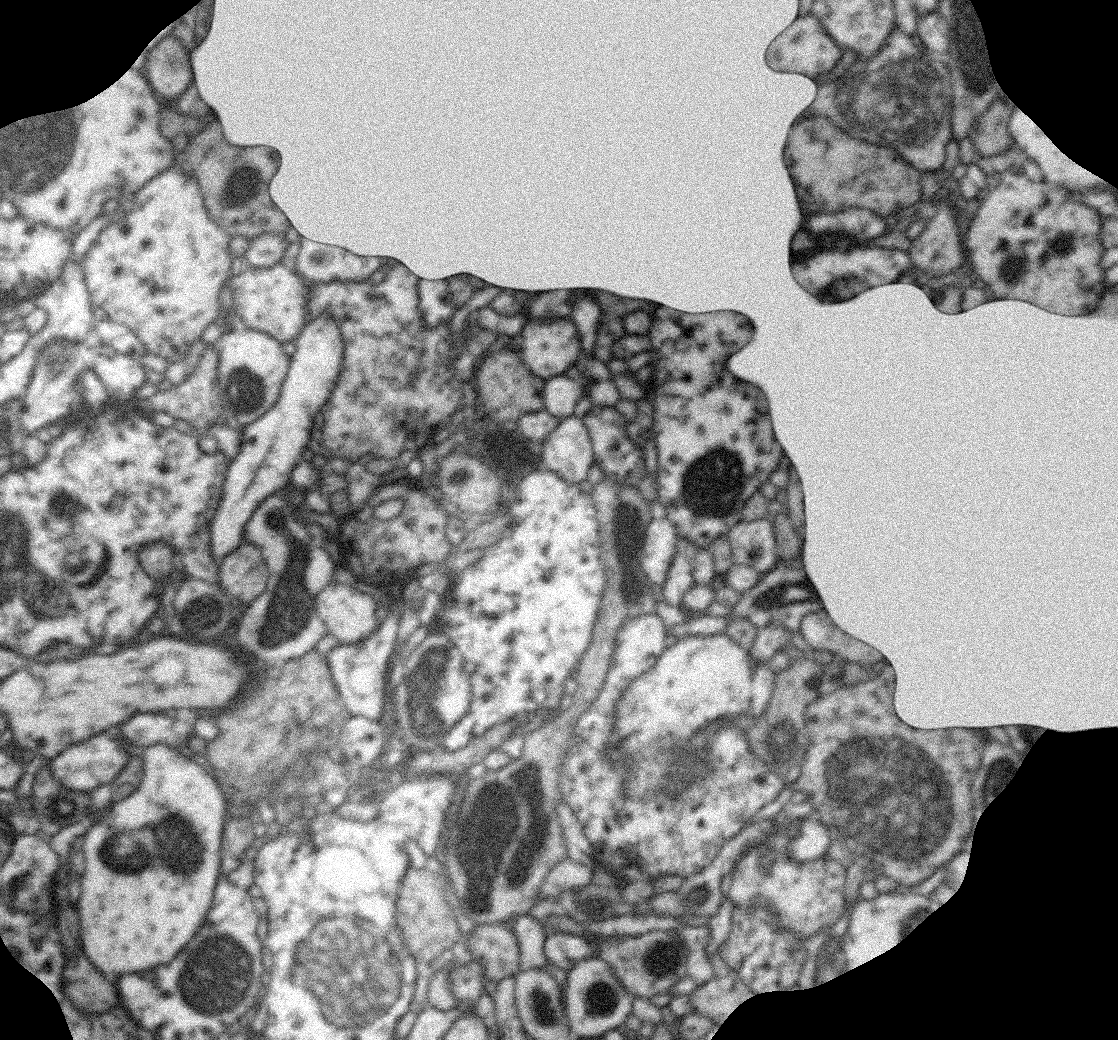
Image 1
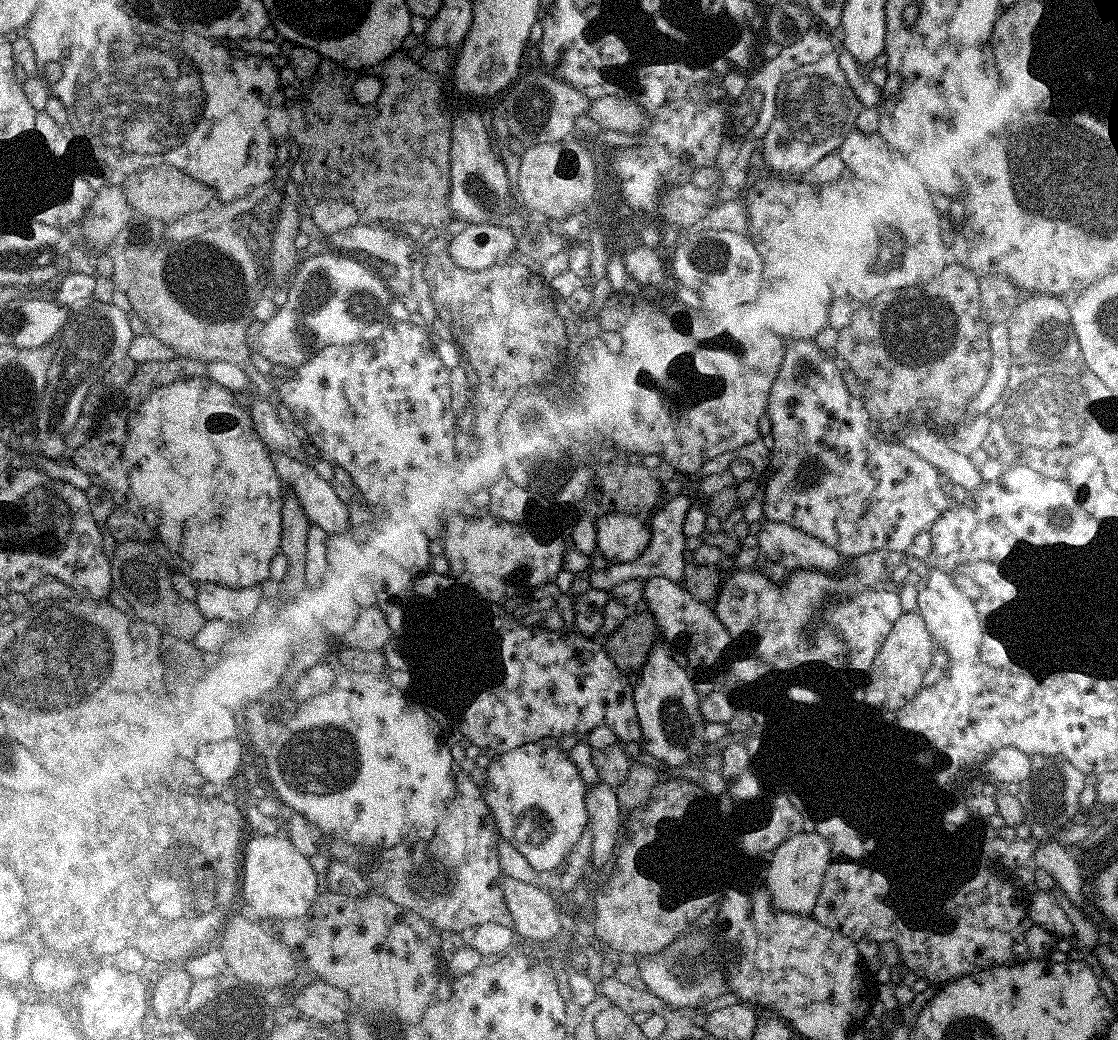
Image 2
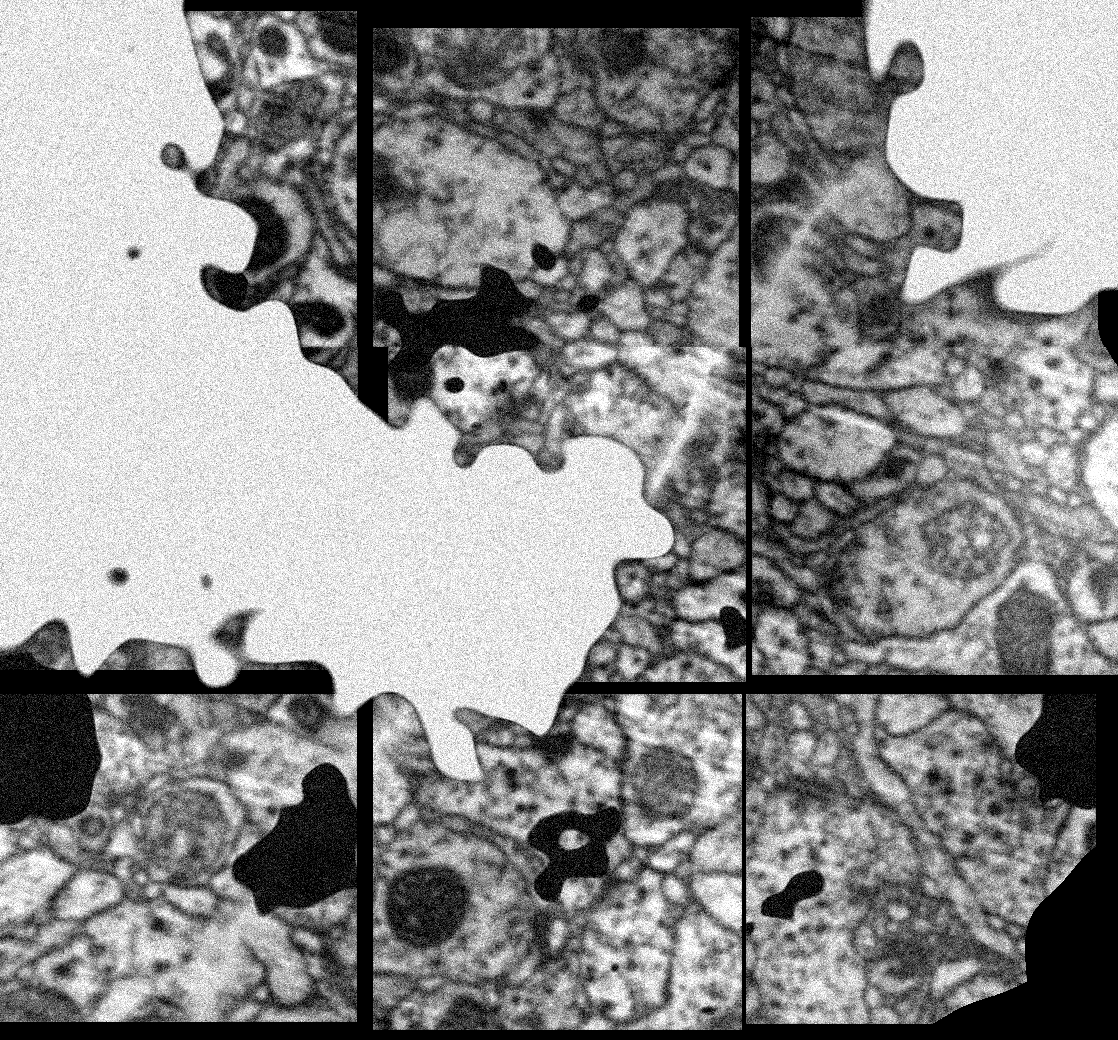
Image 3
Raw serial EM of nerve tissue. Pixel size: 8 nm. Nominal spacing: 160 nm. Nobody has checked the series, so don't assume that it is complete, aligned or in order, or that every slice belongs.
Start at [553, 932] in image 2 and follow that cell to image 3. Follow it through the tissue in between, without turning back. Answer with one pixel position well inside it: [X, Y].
[919, 409]

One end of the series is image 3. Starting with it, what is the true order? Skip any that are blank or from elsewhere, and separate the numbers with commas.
3, 2, 1

